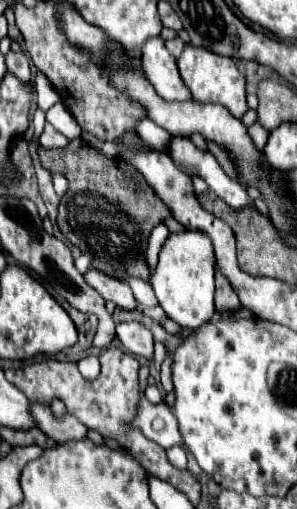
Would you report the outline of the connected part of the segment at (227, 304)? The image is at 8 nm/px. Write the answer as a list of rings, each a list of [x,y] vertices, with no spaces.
[[[216,269],[216,311],[224,313],[224,311],[238,311],[238,309],[240,309],[240,301],[234,289],[230,289],[226,277],[222,277],[222,273],[218,273]]]

